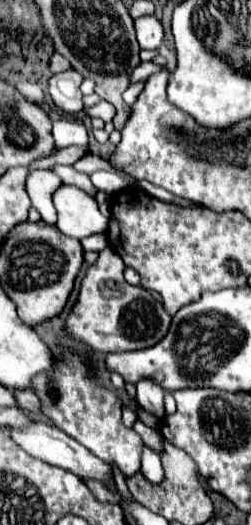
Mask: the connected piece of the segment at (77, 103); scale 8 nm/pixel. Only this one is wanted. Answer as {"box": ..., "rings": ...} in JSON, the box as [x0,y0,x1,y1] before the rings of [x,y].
{"box":[50,68,84,114],"rings":[[[74,68],[64,70],[60,74],[54,74],[50,78],[50,96],[54,100],[54,104],[64,110],[66,114],[74,114],[84,110],[84,102],[82,102],[82,92],[80,92],[80,84],[82,84],[82,74],[78,74]]]}

